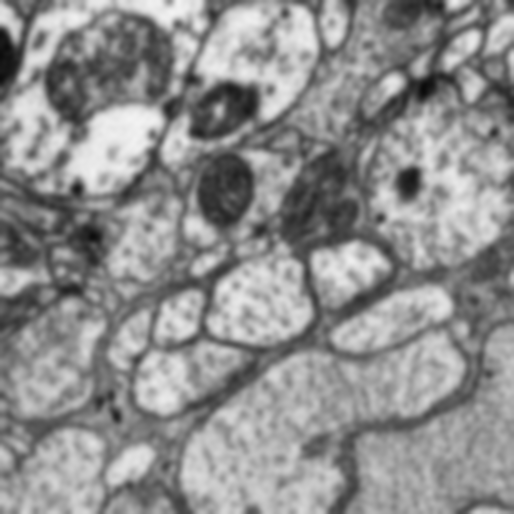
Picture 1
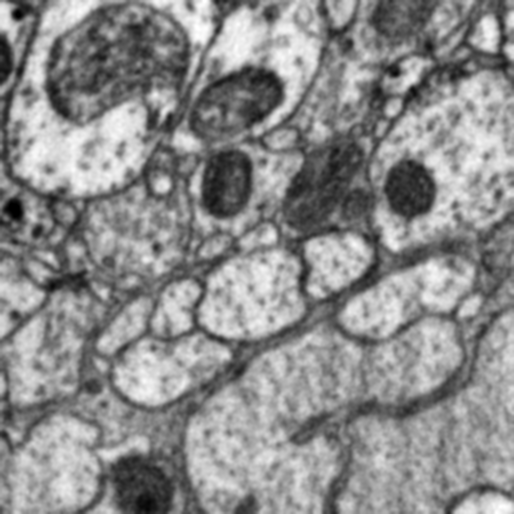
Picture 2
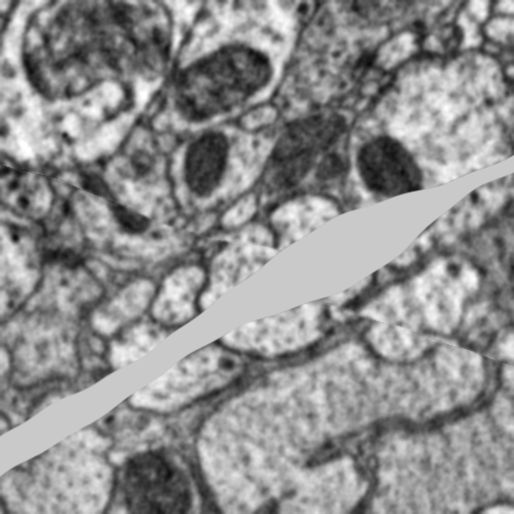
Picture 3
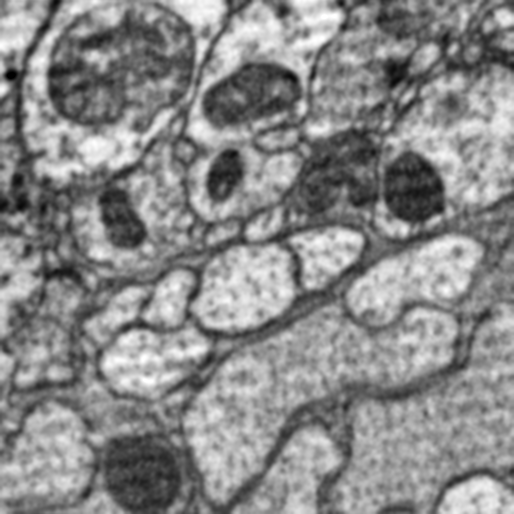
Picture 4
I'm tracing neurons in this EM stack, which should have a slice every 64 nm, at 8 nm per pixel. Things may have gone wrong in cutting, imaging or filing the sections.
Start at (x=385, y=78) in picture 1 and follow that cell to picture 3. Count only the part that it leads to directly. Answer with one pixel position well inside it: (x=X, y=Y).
(x=397, y=51)

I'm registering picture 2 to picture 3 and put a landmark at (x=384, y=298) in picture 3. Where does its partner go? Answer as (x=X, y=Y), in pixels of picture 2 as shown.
(x=381, y=276)

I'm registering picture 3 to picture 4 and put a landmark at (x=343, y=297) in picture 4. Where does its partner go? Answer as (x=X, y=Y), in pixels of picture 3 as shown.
(x=370, y=326)

